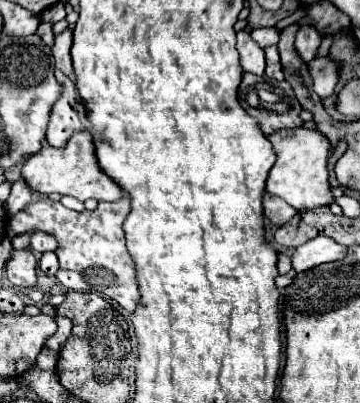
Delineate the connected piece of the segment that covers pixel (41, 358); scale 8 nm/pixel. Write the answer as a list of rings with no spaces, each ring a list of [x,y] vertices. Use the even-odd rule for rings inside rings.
[[[45,348],[45,352],[41,352],[41,354],[37,356],[37,366],[39,366],[41,370],[55,370],[57,358],[59,358],[57,352],[49,352],[49,348]]]

